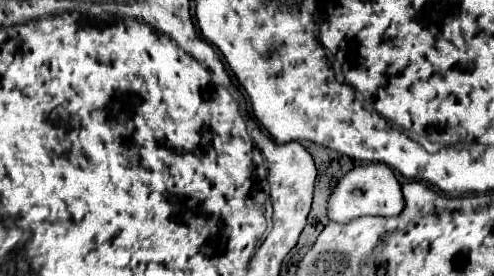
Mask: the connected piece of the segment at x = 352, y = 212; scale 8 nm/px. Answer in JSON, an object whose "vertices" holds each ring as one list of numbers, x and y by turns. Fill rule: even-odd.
{"vertices":[[363,164,349,170,343,178,339,178,327,202,327,218,333,222,351,222,361,216,397,216,403,210,403,194,401,186,391,168,383,164],[353,190,363,190,363,196,357,196]]}

